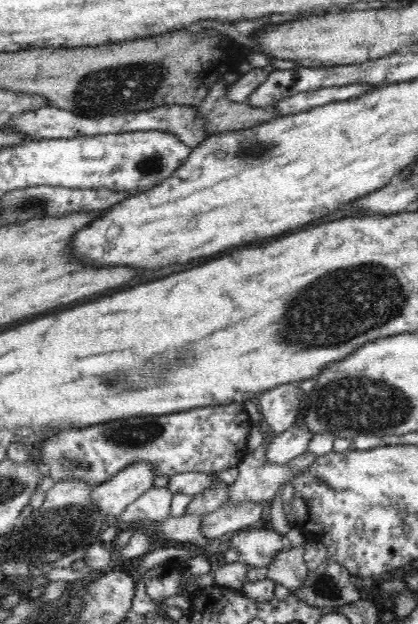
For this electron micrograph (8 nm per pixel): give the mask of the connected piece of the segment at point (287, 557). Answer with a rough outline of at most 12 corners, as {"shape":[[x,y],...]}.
{"shape":[[303,544],[281,549],[263,571],[264,577],[299,588],[309,572]]}

